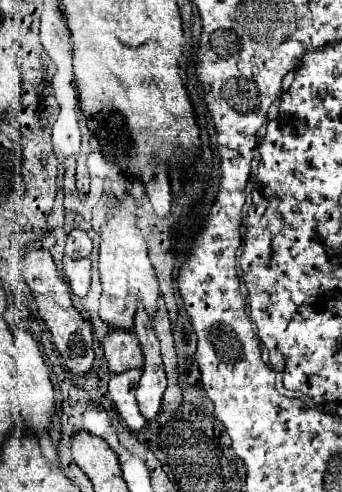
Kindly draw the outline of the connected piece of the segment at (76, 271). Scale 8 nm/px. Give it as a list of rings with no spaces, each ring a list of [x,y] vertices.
[[[63,257],[63,279],[69,283],[75,297],[85,297],[91,285],[91,261]]]

